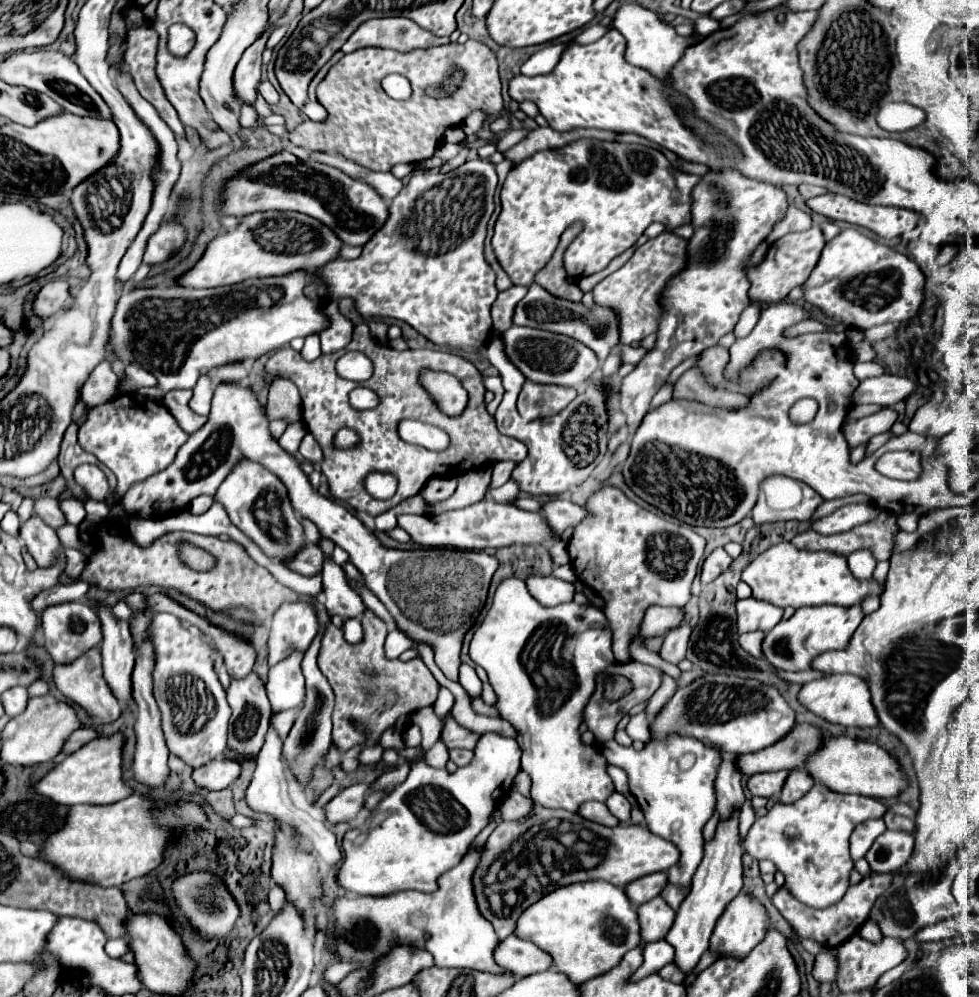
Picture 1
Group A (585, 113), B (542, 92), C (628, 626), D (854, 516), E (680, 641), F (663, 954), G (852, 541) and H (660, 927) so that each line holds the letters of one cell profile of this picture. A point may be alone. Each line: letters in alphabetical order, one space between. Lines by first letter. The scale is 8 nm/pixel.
A B
C
D
E
F
G
H

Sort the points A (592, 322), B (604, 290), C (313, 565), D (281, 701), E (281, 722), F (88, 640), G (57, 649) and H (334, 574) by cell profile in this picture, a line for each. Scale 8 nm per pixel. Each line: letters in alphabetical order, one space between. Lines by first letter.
A
B
C
D
E
F G
H

